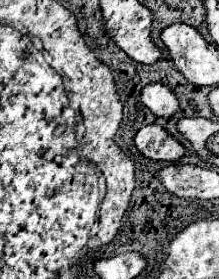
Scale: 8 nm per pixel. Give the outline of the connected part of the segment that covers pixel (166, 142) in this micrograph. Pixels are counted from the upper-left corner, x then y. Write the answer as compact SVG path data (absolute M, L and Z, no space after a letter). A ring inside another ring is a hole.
M149 124L143 126L135 138L133 138L135 148L145 154L145 158L149 160L161 160L161 162L177 162L185 150L183 146L169 134L165 132L161 126L157 124Z

